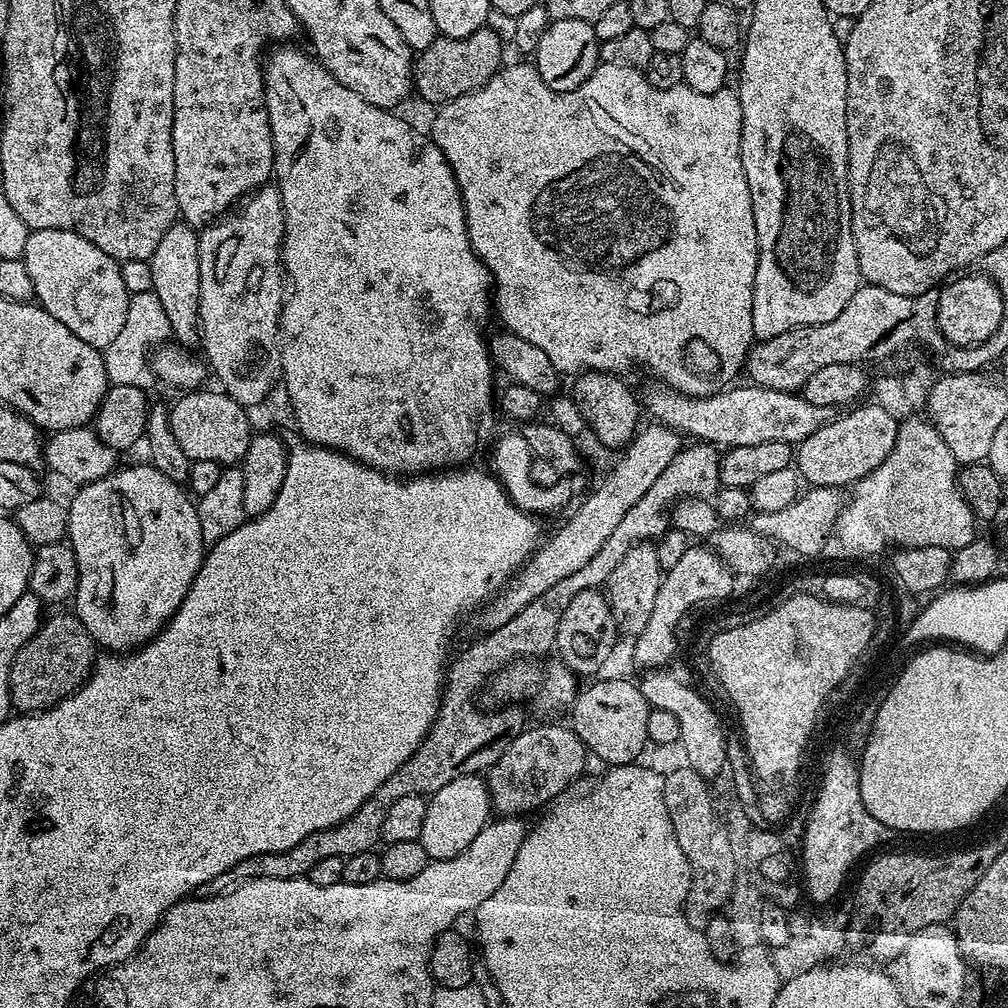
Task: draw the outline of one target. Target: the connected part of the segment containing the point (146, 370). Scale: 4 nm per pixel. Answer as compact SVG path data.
M152 291L132 294L130 311L126 314L126 322L122 325L122 330L114 337L114 342L110 342L110 346L102 350L109 385L151 389L154 377L150 363L150 350L169 343L171 334L172 327L170 322L166 322L166 310L162 310L162 302L158 302L158 294Z

